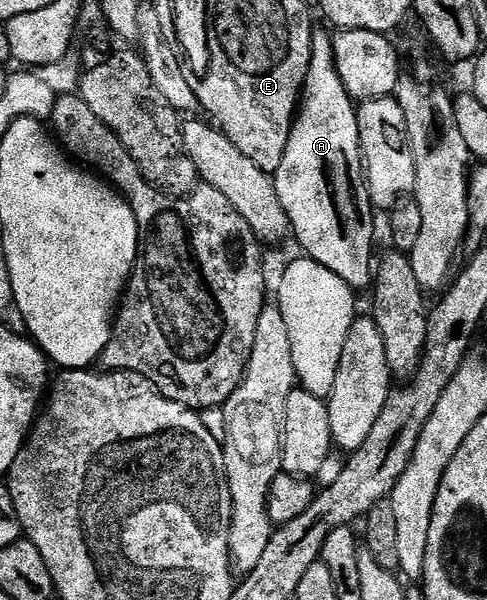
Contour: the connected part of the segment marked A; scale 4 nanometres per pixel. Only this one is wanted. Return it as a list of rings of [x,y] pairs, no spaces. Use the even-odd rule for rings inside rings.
[[[315,30],[312,34],[312,58],[300,100],[280,170],[272,173],[276,194],[280,194],[280,206],[284,206],[290,219],[293,239],[298,239],[299,246],[306,251],[303,253],[309,259],[332,270],[332,274],[340,277],[349,288],[369,289],[372,284],[370,255],[374,252],[376,209],[370,202],[370,189],[366,186],[362,143],[358,133],[358,110],[348,90],[344,90],[344,82],[340,82],[340,74],[334,65],[334,36],[331,33]]]

